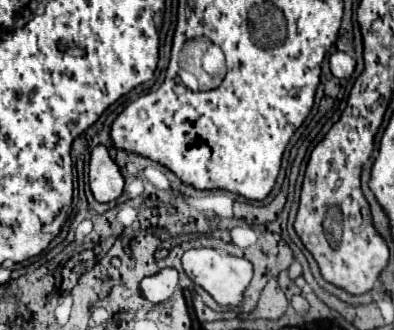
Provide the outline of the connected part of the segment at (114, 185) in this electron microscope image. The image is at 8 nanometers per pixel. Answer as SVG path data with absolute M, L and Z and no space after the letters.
M98 145L91 151L89 185L98 202L116 200L122 194L124 176L116 162L110 158L106 146Z

